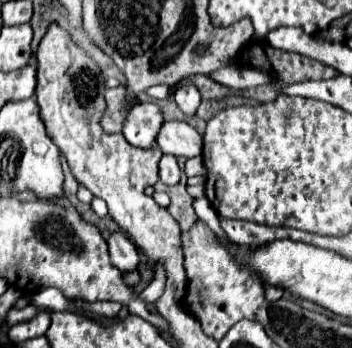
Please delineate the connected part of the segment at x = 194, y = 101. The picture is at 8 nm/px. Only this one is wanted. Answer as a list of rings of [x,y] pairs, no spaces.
[[[186,84],[186,86],[182,86],[182,88],[178,88],[178,90],[174,92],[174,102],[180,106],[180,110],[182,110],[188,118],[192,118],[192,116],[196,116],[196,110],[198,110],[198,106],[200,106],[200,94],[198,94],[196,86]]]

